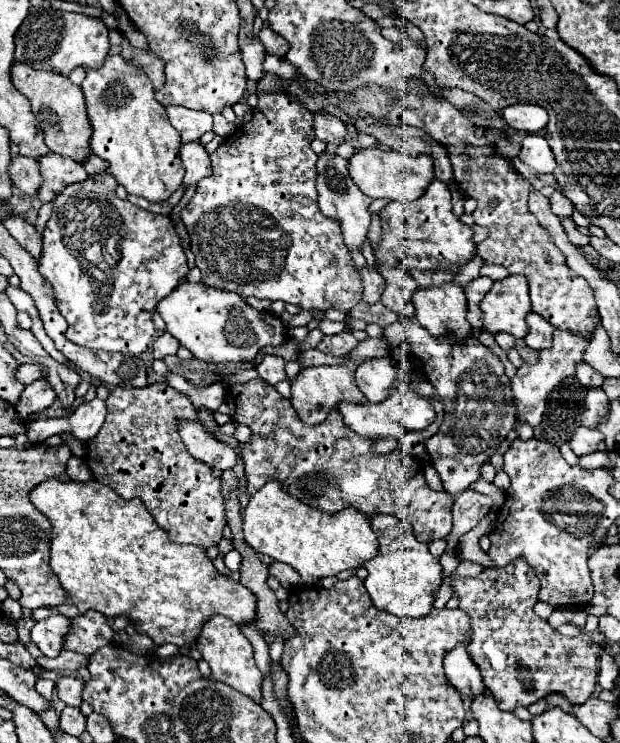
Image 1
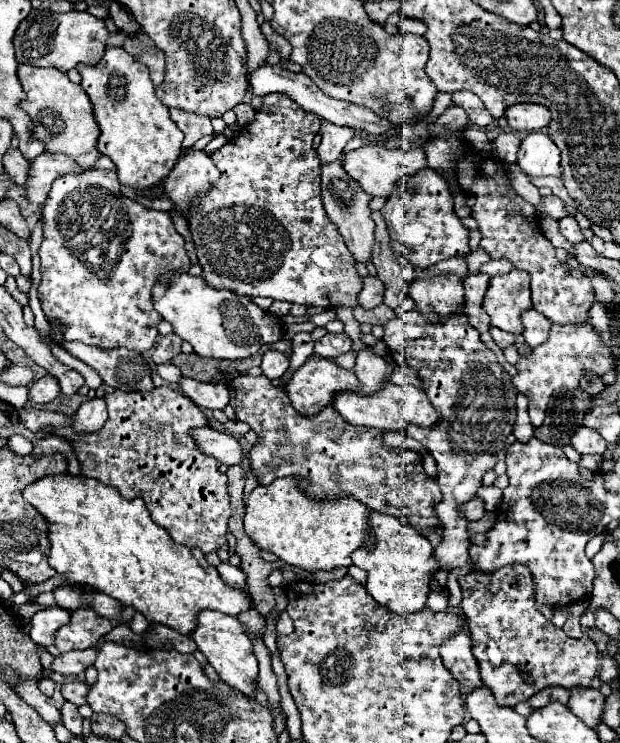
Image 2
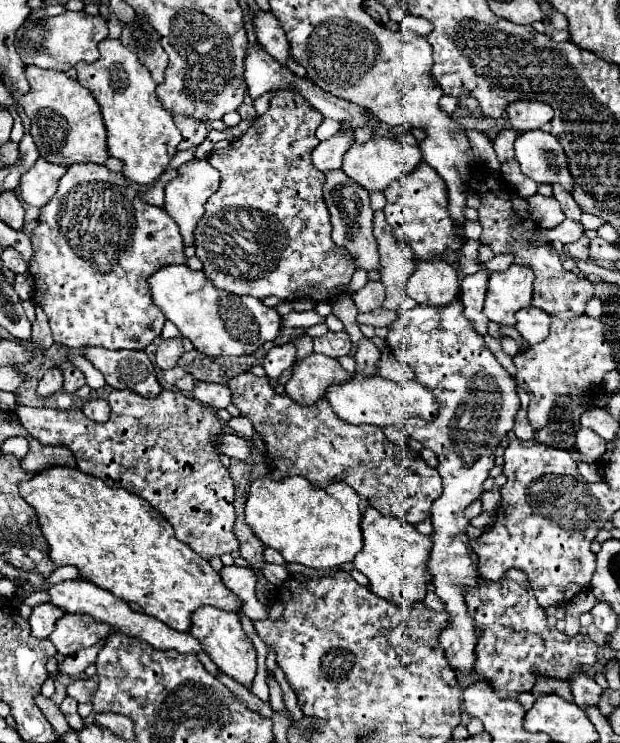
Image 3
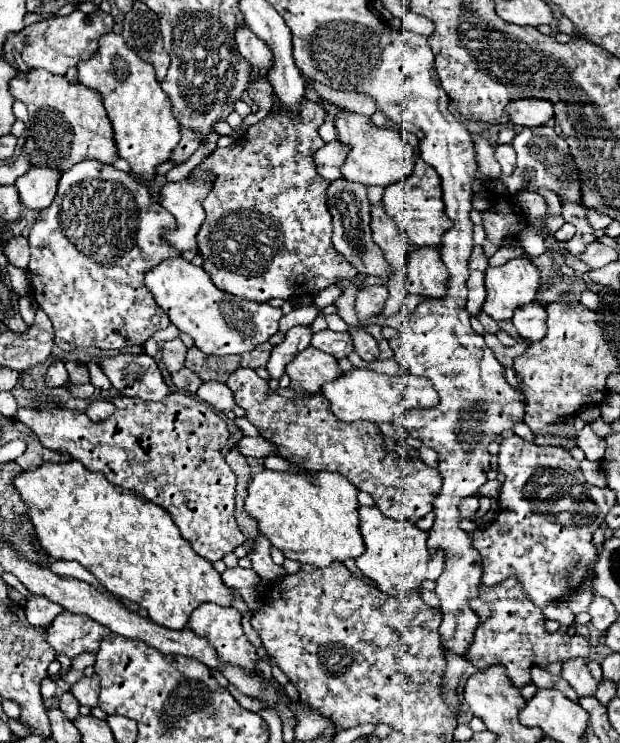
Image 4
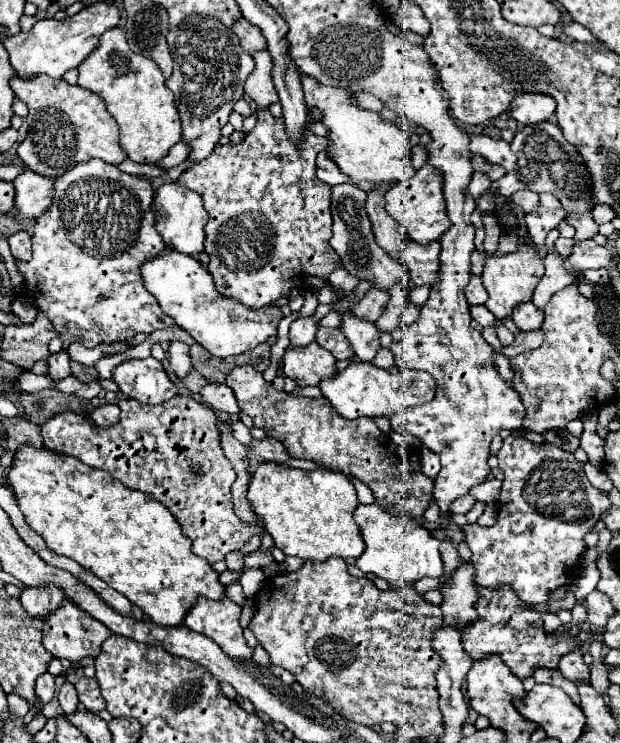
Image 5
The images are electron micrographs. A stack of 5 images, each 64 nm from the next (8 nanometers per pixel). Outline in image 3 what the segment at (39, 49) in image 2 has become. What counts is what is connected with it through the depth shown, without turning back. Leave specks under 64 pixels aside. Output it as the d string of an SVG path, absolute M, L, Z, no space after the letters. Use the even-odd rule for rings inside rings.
M64 12L60 16L54 18L40 18L40 20L26 20L20 30L32 30L24 36L24 40L20 42L20 38L14 40L16 52L20 56L20 60L28 66L40 66L40 68L56 68L60 72L66 72L68 68L76 66L76 62L84 60L84 62L96 62L100 58L98 52L98 44L108 36L108 24L102 16L90 16L86 12Z

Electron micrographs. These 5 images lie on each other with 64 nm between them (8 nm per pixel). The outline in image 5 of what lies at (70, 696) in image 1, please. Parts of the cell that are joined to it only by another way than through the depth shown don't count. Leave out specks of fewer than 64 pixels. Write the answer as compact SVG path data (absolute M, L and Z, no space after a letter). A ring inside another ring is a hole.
M84 676L74 686L76 686L76 692L78 692L78 700L84 704L86 710L98 712L98 710L106 708L106 702L100 694L100 686L98 686L96 678L86 678Z

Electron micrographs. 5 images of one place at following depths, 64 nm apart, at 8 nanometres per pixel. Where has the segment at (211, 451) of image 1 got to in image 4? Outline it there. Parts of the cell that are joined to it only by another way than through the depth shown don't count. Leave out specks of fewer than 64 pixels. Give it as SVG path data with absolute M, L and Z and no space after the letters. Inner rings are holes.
M262 436L258 438L240 438L236 444L236 450L242 454L242 456L256 456L256 458L264 458L268 454L276 454L276 448L264 440Z

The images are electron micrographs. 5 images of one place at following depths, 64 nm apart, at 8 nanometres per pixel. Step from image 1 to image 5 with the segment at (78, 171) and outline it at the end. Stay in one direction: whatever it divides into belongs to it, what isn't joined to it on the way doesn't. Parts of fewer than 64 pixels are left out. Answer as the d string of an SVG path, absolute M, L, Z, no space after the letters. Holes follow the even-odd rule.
M26 168L16 180L16 218L26 222L48 210L54 196L54 180Z

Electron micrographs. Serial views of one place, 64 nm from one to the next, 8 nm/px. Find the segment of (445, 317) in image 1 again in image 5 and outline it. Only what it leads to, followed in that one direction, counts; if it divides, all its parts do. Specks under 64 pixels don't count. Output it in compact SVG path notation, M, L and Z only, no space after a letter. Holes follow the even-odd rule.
M406 240L406 248L402 252L402 260L408 266L408 276L414 286L424 284L436 284L436 276L440 270L440 244L430 242L426 246L416 244L412 240Z

